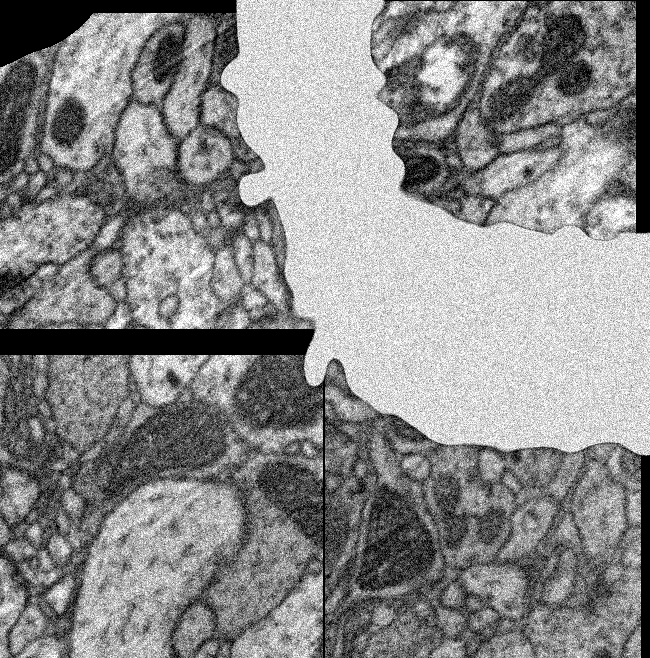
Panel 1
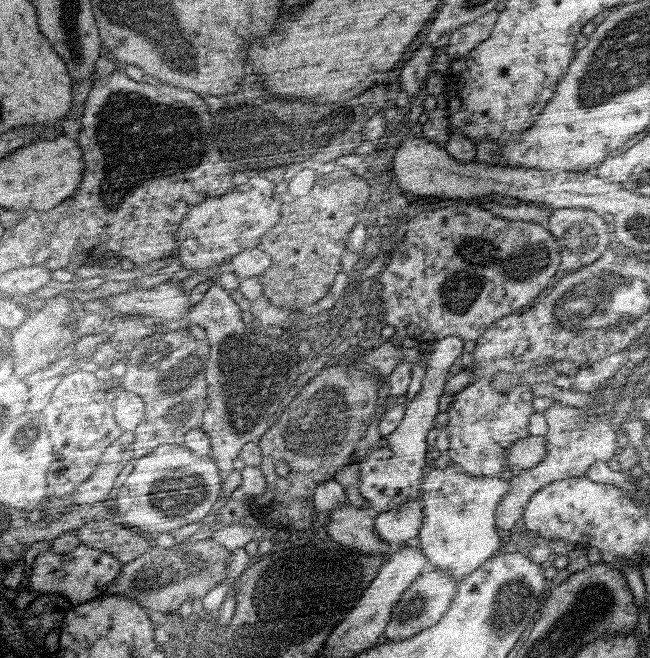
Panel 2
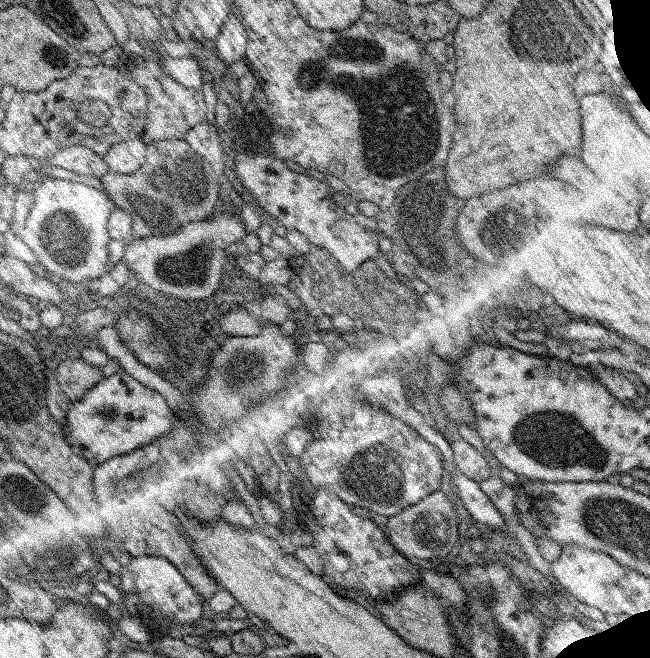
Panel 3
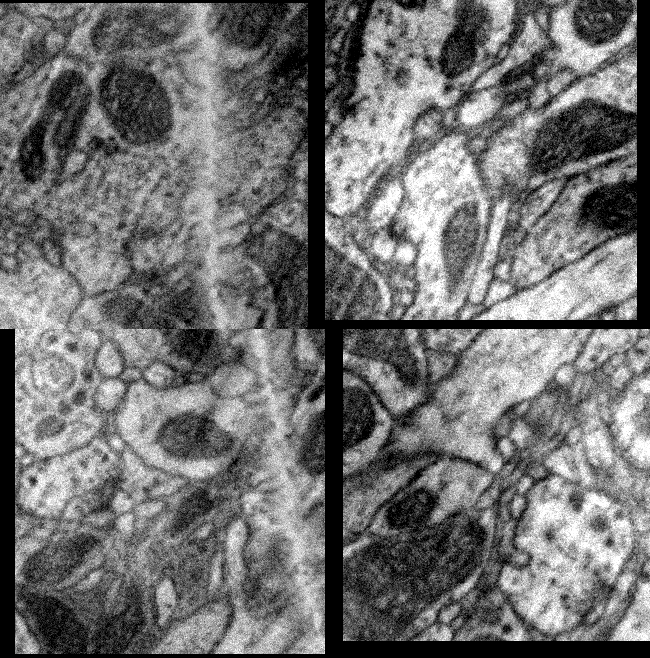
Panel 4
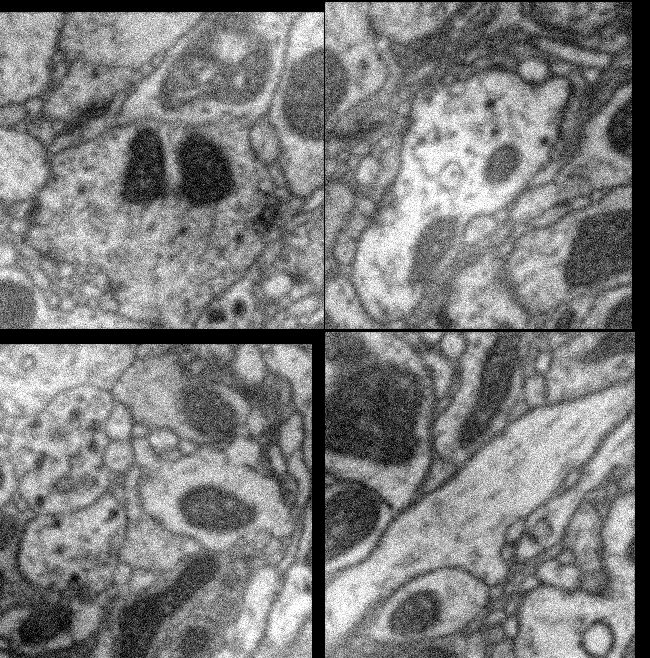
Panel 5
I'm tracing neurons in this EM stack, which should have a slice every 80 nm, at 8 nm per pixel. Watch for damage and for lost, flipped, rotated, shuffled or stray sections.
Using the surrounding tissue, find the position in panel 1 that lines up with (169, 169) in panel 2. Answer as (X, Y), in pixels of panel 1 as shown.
(242, 377)

